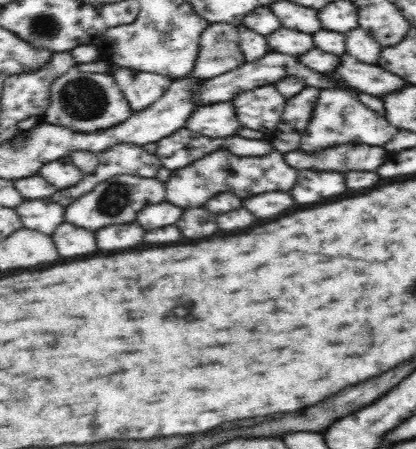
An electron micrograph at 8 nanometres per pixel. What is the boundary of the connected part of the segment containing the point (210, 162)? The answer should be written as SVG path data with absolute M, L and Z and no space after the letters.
M218 149L204 159L194 161L192 165L174 171L172 177L166 183L166 201L188 209L188 207L202 207L212 195L222 193L222 191L234 191L238 197L248 199L258 193L268 193L268 191L288 191L296 183L298 171L288 167L284 163L284 155L278 151L272 151L270 155L264 157L238 157L225 149Z

